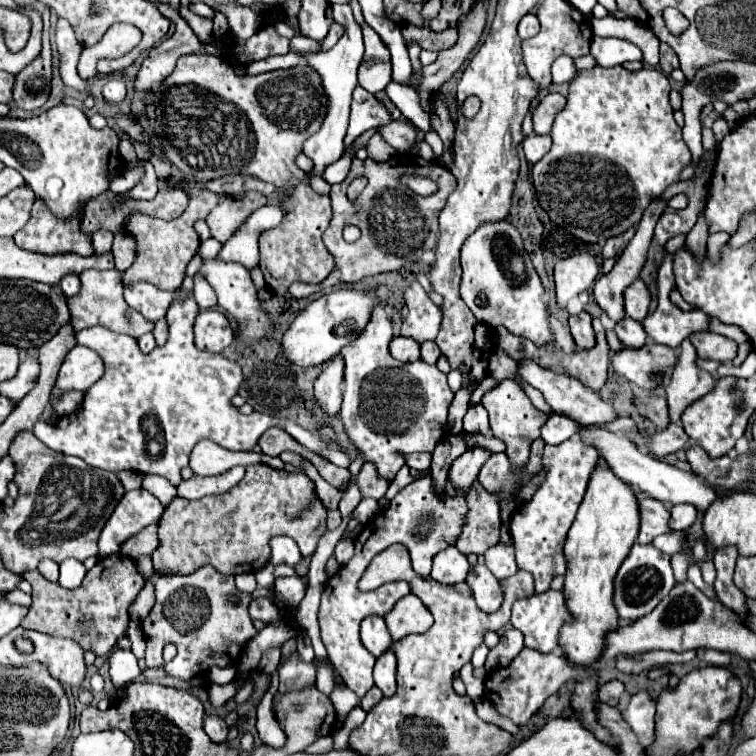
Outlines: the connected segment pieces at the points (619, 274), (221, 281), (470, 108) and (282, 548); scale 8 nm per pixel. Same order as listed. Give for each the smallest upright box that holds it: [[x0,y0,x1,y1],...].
[[594,196,668,322],[198,258,270,342],[460,96,480,118],[270,536,300,566]]

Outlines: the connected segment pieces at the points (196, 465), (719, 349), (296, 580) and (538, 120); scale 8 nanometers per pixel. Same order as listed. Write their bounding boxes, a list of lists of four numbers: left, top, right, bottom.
[[190,440,260,476],[690,332,736,362],[274,576,306,606],[534,94,566,134]]

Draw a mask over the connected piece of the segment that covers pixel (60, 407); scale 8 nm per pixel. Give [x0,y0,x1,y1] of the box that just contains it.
[54,390,84,416]

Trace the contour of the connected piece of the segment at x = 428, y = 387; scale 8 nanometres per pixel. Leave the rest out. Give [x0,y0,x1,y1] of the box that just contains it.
[340,298,454,480]

